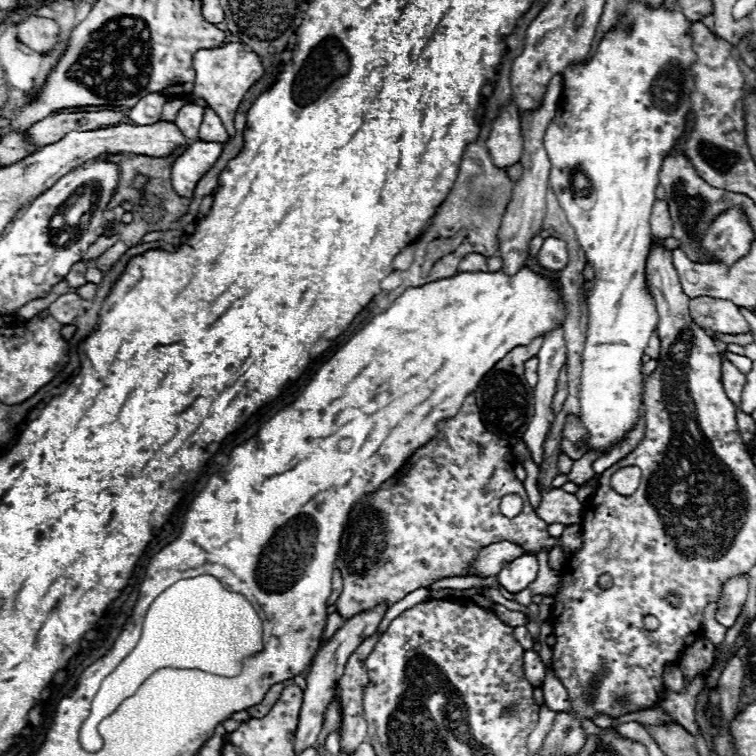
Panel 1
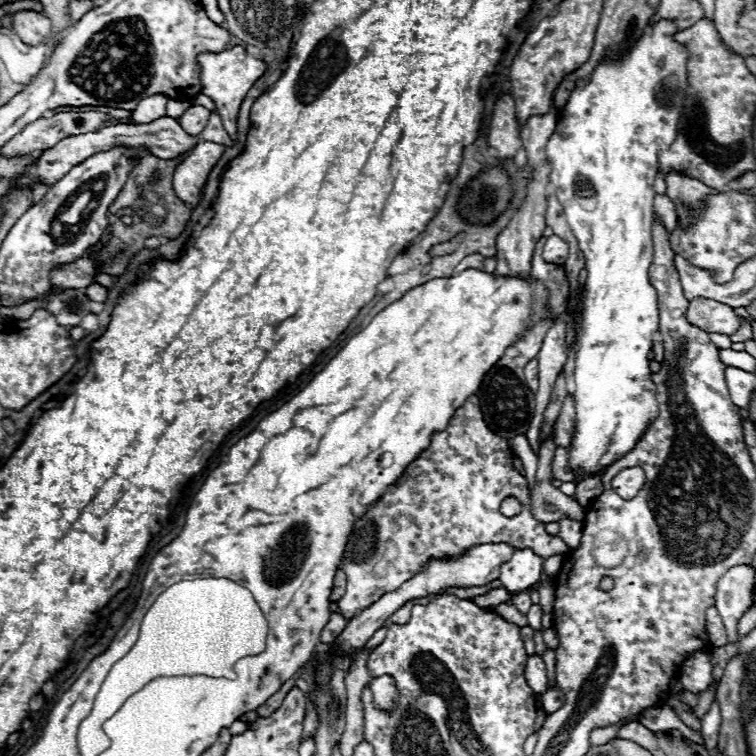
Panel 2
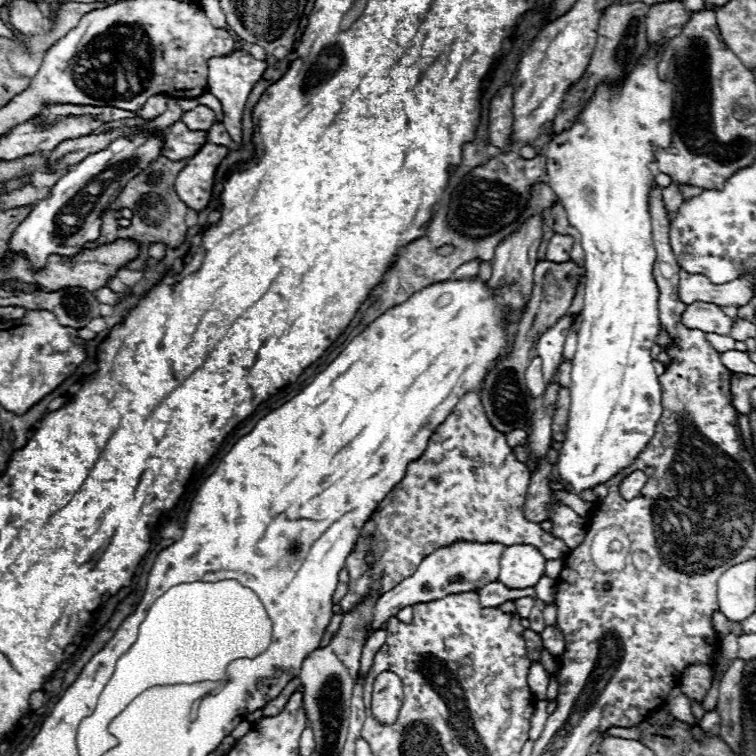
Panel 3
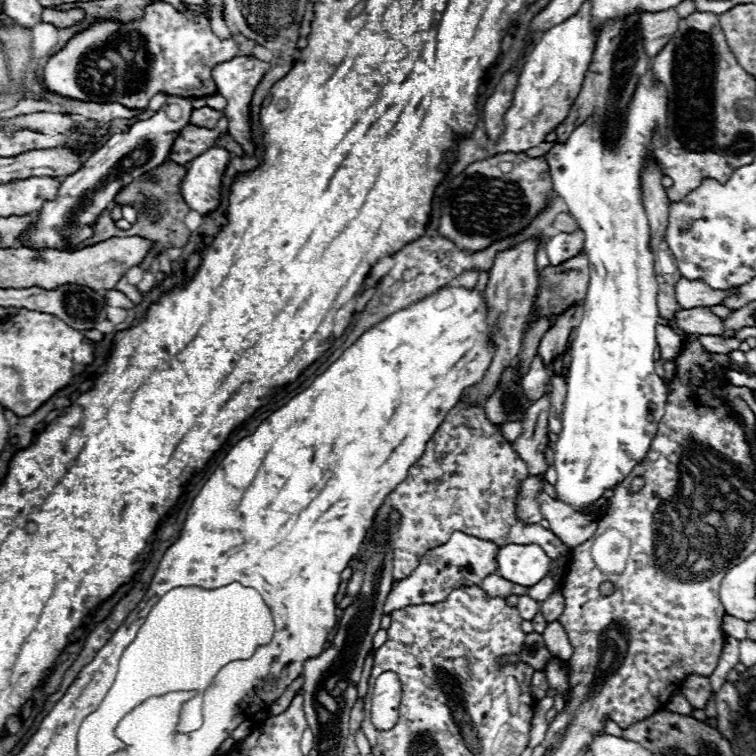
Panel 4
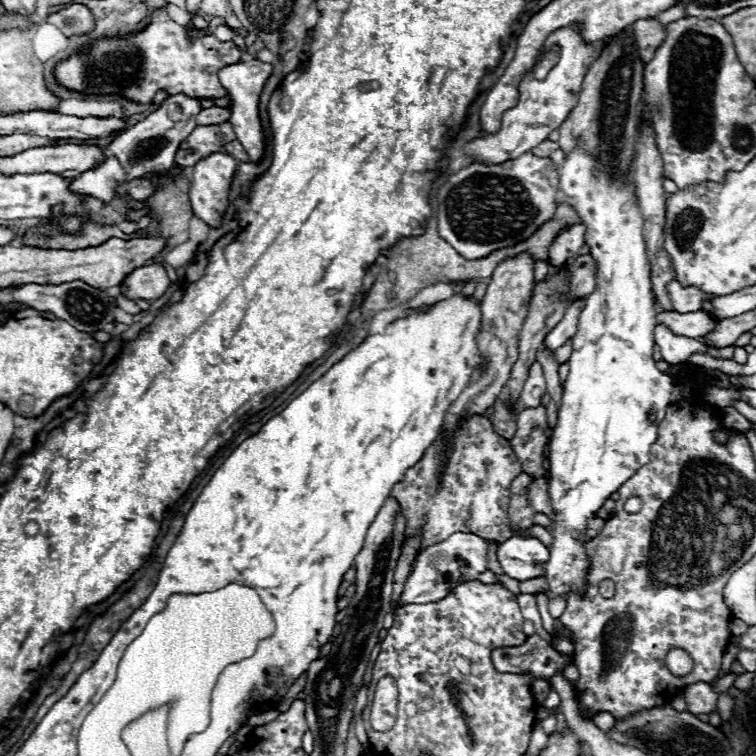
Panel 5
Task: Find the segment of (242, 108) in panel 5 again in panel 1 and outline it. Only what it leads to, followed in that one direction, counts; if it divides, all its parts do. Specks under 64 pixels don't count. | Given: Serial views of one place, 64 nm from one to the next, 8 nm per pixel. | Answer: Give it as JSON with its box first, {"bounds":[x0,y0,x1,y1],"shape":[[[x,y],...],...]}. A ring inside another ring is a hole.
{"bounds":[192,42,264,136],"shape":[[[230,42],[220,48],[208,48],[208,50],[198,50],[194,54],[194,70],[196,70],[196,82],[194,82],[194,92],[192,98],[204,98],[208,106],[220,116],[226,132],[234,136],[234,116],[238,110],[238,104],[242,102],[244,94],[248,88],[262,78],[264,66],[254,52],[246,52],[242,44]]]}

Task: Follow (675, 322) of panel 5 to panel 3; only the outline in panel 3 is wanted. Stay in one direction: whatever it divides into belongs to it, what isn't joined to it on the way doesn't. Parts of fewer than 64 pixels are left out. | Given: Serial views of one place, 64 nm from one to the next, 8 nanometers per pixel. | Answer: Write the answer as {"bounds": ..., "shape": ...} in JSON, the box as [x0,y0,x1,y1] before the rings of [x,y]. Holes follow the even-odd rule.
{"bounds":[682,304,734,334],"shape":[[[690,304],[682,312],[682,324],[706,334],[730,334],[734,320],[728,318],[716,304]]]}

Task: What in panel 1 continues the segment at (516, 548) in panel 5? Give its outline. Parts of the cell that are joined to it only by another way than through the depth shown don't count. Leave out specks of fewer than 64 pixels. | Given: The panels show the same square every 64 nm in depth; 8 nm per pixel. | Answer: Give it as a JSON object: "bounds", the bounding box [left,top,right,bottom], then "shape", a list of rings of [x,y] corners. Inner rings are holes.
{"bounds":[496,554,538,594],"shape":[[[522,554],[512,562],[504,564],[500,574],[496,576],[498,582],[512,594],[524,590],[528,584],[536,580],[538,574],[538,558],[534,554]]]}

